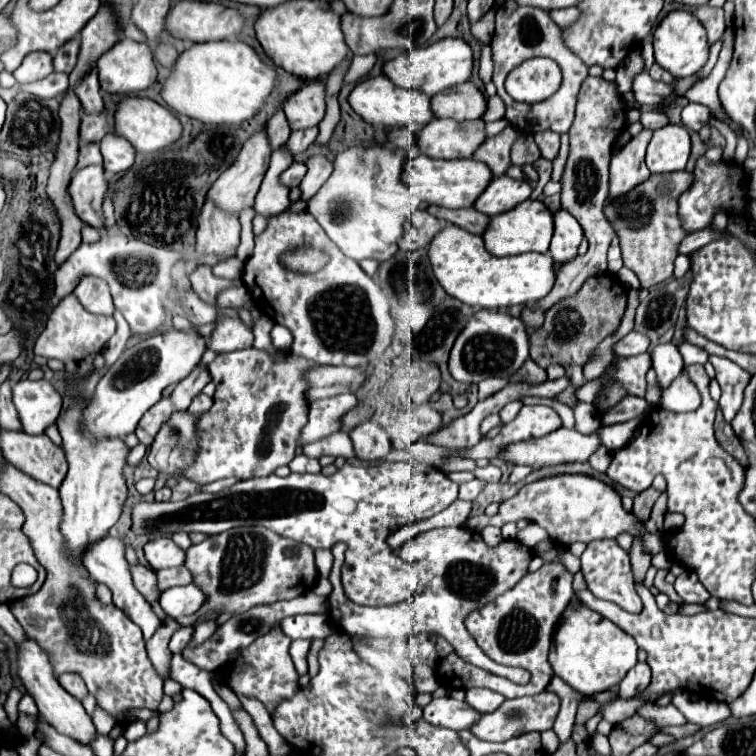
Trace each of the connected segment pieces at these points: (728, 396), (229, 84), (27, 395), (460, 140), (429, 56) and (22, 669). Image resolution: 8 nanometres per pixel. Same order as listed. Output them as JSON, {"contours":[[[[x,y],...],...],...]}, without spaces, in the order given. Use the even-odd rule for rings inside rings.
{"contours":[[[[710,355],[710,363],[714,365],[716,379],[722,387],[722,397],[720,397],[718,405],[724,413],[724,419],[732,421],[734,413],[742,405],[742,393],[750,381],[750,373],[744,371],[742,367],[738,367],[736,363],[732,363],[730,359],[724,359],[718,355]]],[[[236,39],[194,43],[182,51],[162,85],[162,99],[176,113],[206,125],[240,125],[254,117],[272,93],[276,73],[260,61],[256,51]]],[[[22,379],[12,387],[14,405],[28,435],[42,435],[62,411],[60,393],[46,381]]],[[[432,119],[418,133],[418,147],[434,159],[470,159],[486,141],[484,127],[482,119],[464,121],[464,125],[452,119]]],[[[446,37],[434,45],[410,51],[410,53],[402,53],[396,59],[384,63],[382,73],[392,79],[398,87],[404,89],[416,89],[420,93],[426,93],[428,97],[454,87],[458,83],[464,83],[470,79],[472,73],[472,49],[464,39],[454,39],[454,37]]],[[[26,639],[18,647],[18,675],[24,681],[28,693],[34,697],[34,701],[38,705],[38,711],[40,711],[40,717],[46,719],[46,723],[50,723],[58,733],[64,733],[66,737],[72,737],[74,741],[80,741],[82,745],[90,745],[94,741],[96,729],[92,725],[90,715],[84,711],[80,701],[76,701],[72,695],[68,695],[60,687],[58,679],[52,673],[52,667],[48,665],[46,653],[34,641]]]]}

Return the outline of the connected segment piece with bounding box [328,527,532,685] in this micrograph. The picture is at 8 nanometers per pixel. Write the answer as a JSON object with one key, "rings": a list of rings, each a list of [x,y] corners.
{"rings":[[[444,527],[444,529],[432,529],[426,533],[416,535],[404,545],[402,559],[414,565],[420,571],[420,585],[416,591],[416,597],[410,597],[404,603],[388,605],[388,607],[362,607],[344,595],[342,583],[340,583],[340,567],[342,567],[342,543],[336,543],[332,547],[334,555],[334,567],[330,573],[330,581],[334,585],[328,603],[330,603],[330,615],[338,619],[338,625],[352,635],[362,637],[388,637],[388,639],[412,639],[418,633],[438,633],[442,635],[454,651],[468,663],[482,667],[494,675],[506,677],[512,683],[526,685],[530,681],[530,673],[520,667],[506,667],[498,665],[486,653],[476,645],[472,635],[464,629],[464,617],[472,609],[484,607],[490,599],[498,597],[506,589],[512,589],[524,573],[528,573],[528,563],[532,559],[532,549],[508,539],[502,541],[498,547],[488,547],[478,531],[464,529],[464,527]]]}

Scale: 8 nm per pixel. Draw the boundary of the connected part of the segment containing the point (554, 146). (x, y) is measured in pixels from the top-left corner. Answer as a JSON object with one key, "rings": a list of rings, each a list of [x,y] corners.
{"rings":[[[544,131],[544,133],[536,133],[534,139],[536,139],[536,145],[540,147],[542,157],[548,161],[554,161],[560,149],[560,135],[552,131]]]}

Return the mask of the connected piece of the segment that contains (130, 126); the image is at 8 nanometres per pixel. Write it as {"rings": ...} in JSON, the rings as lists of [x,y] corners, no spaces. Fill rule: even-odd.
{"rings":[[[124,97],[116,105],[114,129],[116,129],[116,133],[120,137],[128,139],[132,143],[132,147],[136,151],[140,151],[140,153],[150,153],[150,151],[164,149],[164,147],[168,147],[170,143],[174,143],[182,135],[182,125],[174,117],[174,113],[170,113],[168,107],[158,105],[152,99],[142,99],[142,97]]]}

